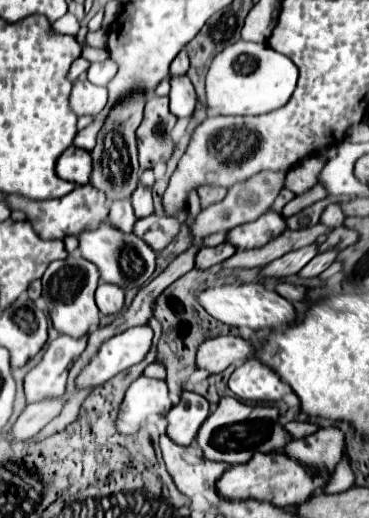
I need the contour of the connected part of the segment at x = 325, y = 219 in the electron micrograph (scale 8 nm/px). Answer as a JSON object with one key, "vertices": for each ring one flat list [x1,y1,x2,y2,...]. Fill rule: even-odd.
{"vertices":[[329,204,329,206,323,210,319,222,321,222,323,226,327,226,327,228,335,228,335,226,341,226,343,220,345,220,345,214,343,214,341,206,339,206,339,204]]}

